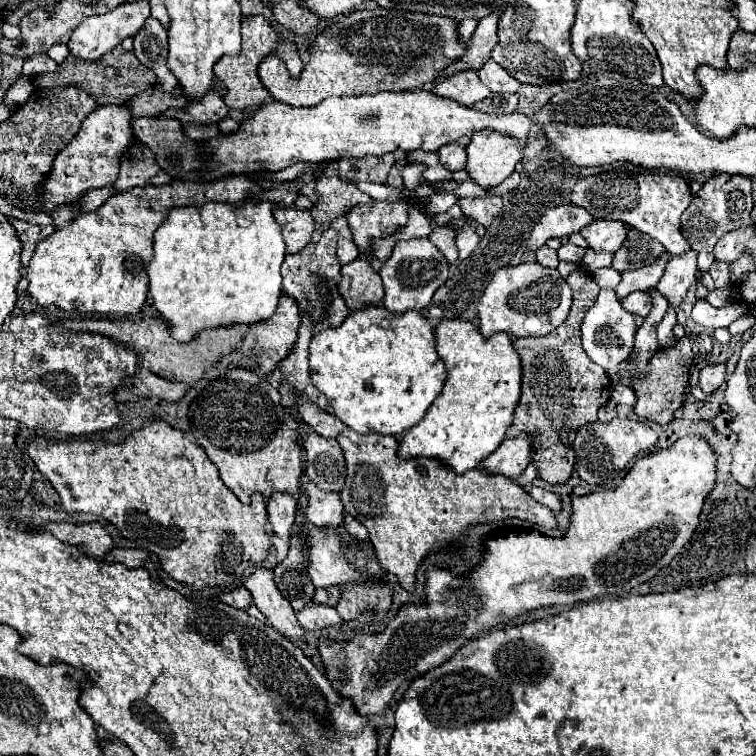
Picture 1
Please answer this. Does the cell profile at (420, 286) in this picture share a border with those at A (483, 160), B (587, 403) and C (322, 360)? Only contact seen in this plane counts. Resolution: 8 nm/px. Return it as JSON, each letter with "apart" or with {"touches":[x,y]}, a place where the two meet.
{"A":"apart","B":"apart","C":{"touches":[399,312]}}

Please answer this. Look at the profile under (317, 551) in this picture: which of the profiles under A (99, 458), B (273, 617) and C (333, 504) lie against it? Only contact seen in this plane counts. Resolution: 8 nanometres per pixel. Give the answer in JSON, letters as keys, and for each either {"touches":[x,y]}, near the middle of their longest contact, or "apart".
{"A":"apart","B":"apart","C":{"touches":[324,525]}}

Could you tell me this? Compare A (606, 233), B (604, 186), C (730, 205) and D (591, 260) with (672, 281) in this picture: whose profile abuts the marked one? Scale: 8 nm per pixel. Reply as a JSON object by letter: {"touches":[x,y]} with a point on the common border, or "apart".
{"A":"apart","B":{"touches":[682,251]},"C":{"touches":[697,258]},"D":"apart"}

